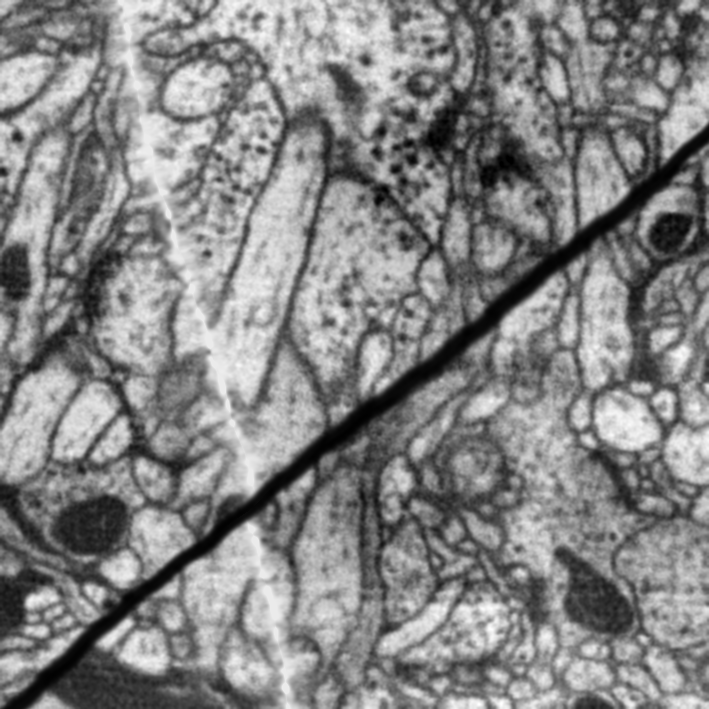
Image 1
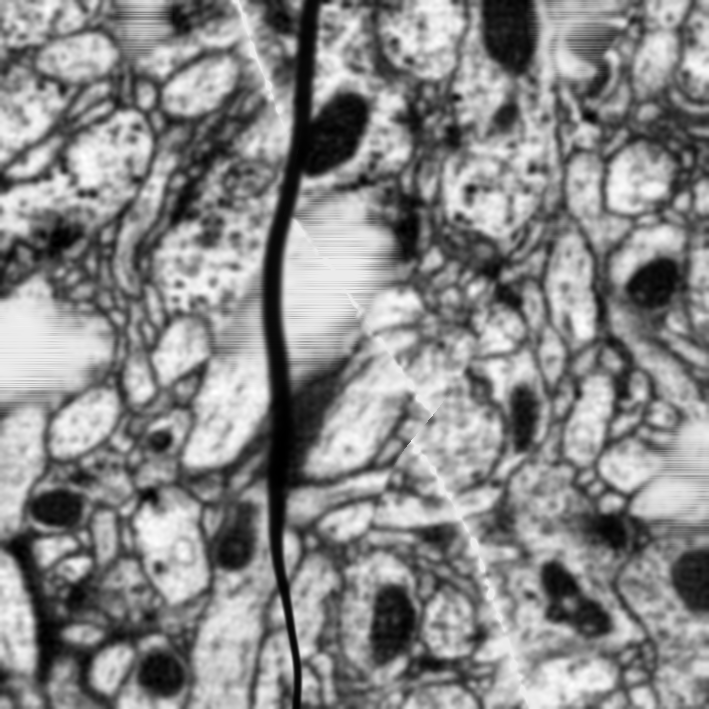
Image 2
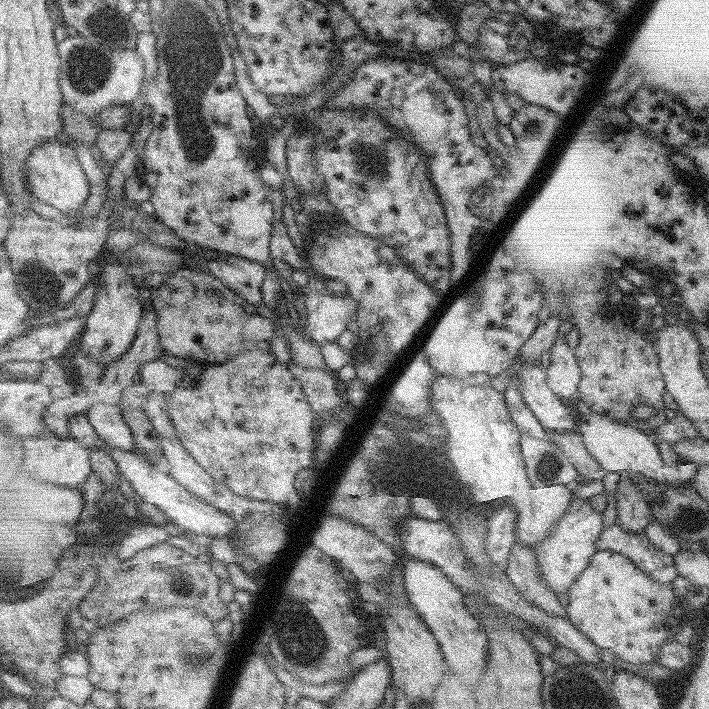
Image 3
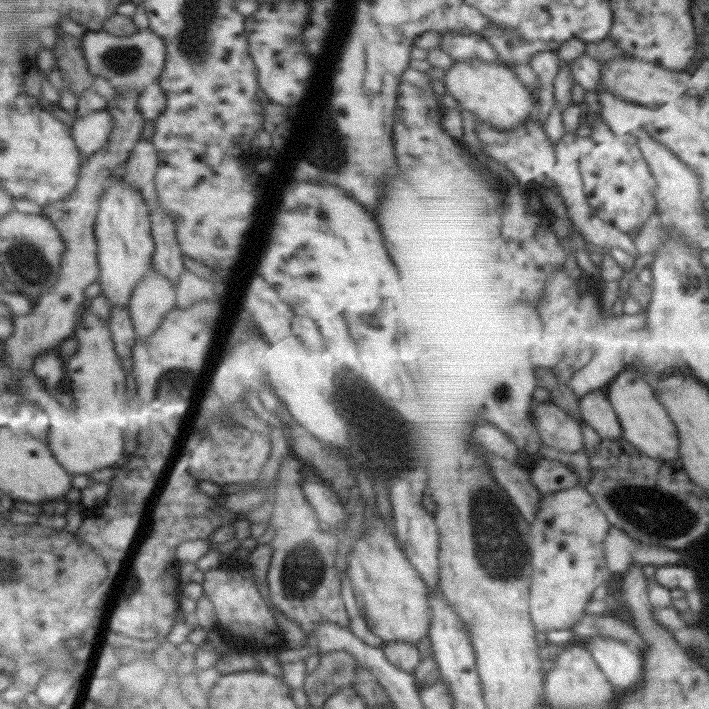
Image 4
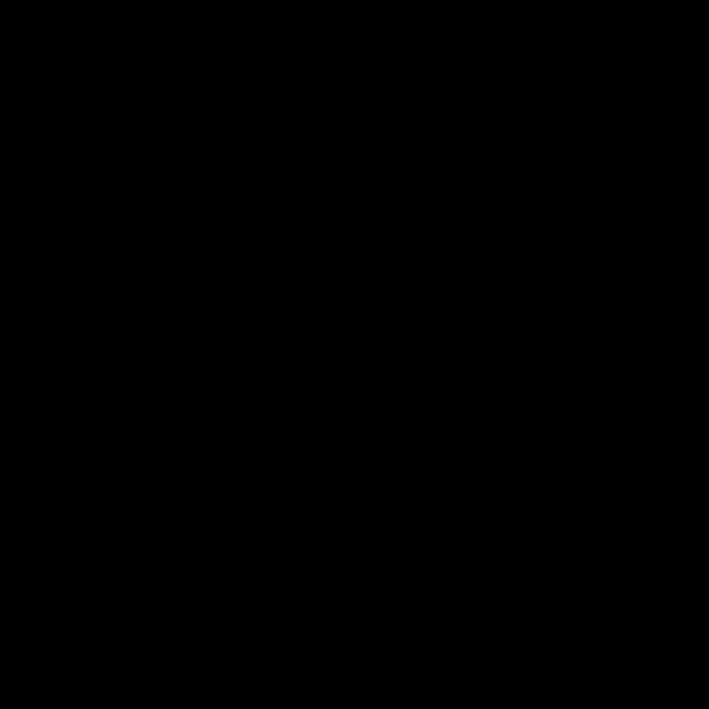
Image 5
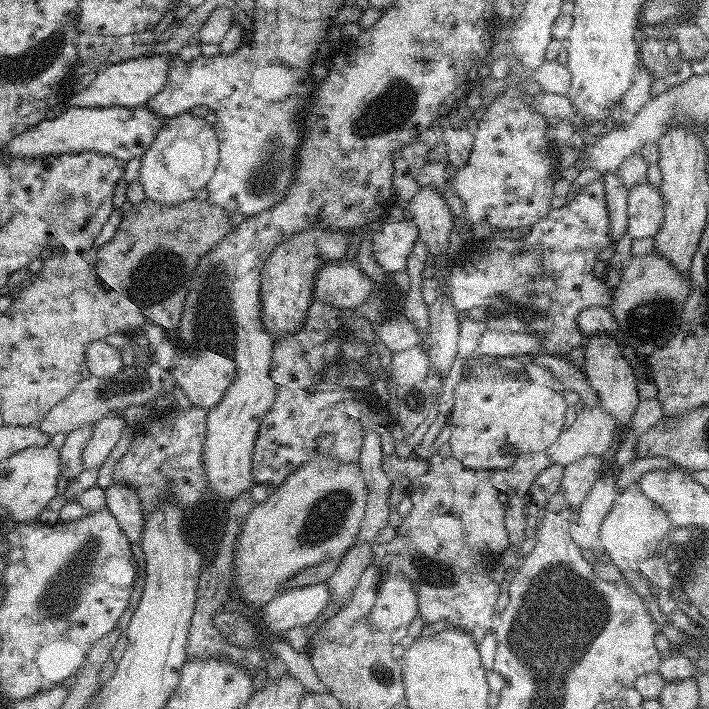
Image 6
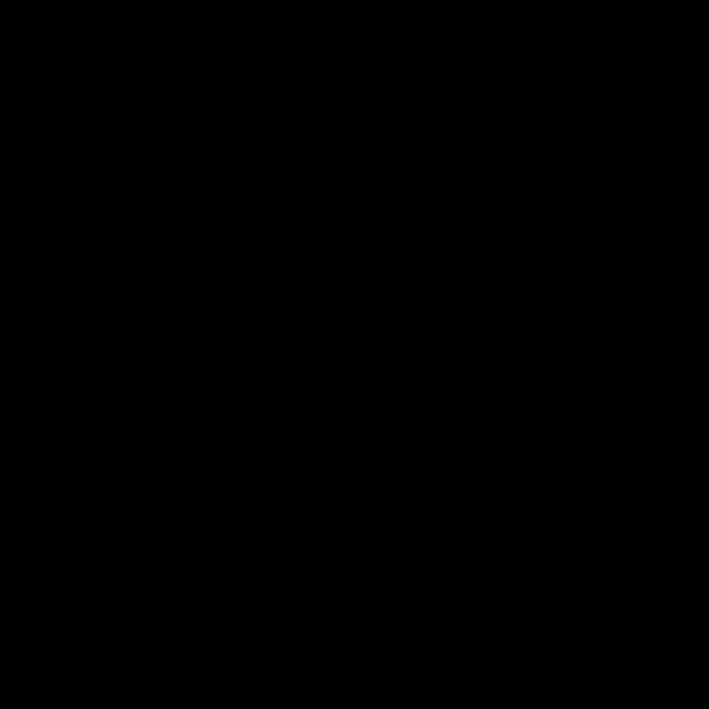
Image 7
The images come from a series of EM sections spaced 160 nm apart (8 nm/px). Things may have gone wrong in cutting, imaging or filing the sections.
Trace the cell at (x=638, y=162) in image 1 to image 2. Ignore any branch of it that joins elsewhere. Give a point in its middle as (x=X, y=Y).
(x=585, y=135)

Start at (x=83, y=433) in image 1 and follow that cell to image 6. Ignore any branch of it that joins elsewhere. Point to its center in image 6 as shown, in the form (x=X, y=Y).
(x=26, y=484)

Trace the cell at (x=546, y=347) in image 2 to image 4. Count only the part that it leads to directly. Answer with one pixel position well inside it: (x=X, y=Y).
(x=155, y=297)

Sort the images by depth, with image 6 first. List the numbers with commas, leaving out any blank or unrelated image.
6, 3, 2, 4, 1

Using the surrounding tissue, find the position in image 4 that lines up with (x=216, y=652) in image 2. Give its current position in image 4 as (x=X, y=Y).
(x=520, y=662)

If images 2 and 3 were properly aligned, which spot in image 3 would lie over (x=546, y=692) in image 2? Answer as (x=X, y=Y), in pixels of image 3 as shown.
(x=187, y=683)

